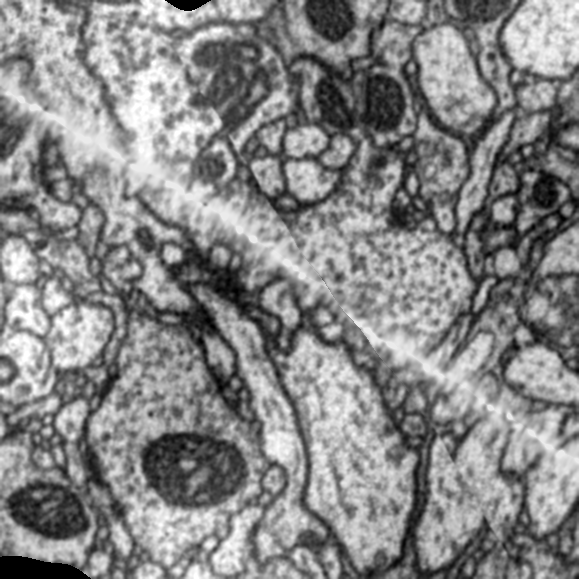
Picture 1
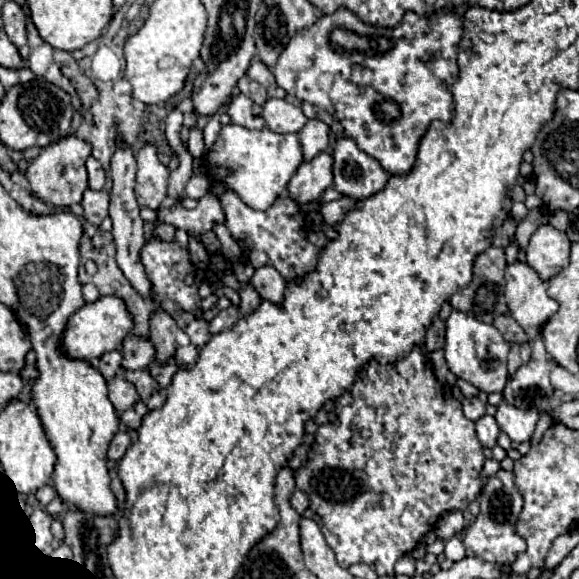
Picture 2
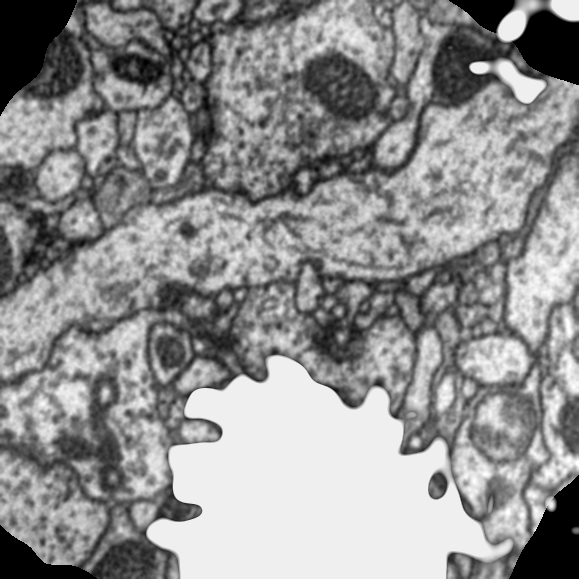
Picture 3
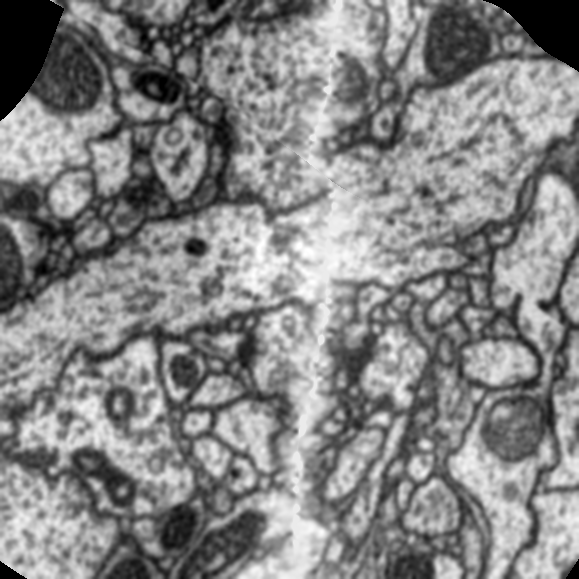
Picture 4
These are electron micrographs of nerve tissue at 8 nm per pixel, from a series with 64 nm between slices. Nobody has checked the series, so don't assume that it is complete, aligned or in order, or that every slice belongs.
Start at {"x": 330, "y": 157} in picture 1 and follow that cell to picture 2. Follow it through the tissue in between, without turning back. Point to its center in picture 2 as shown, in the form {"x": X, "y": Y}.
{"x": 243, "y": 112}

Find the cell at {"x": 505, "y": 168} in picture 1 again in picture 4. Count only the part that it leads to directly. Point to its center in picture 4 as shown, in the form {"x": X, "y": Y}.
{"x": 405, "y": 487}

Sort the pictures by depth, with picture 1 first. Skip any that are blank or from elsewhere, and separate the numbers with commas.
1, 3, 4, 2

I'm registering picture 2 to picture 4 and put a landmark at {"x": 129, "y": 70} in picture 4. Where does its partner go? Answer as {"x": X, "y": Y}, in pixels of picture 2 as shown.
{"x": 565, "y": 393}

